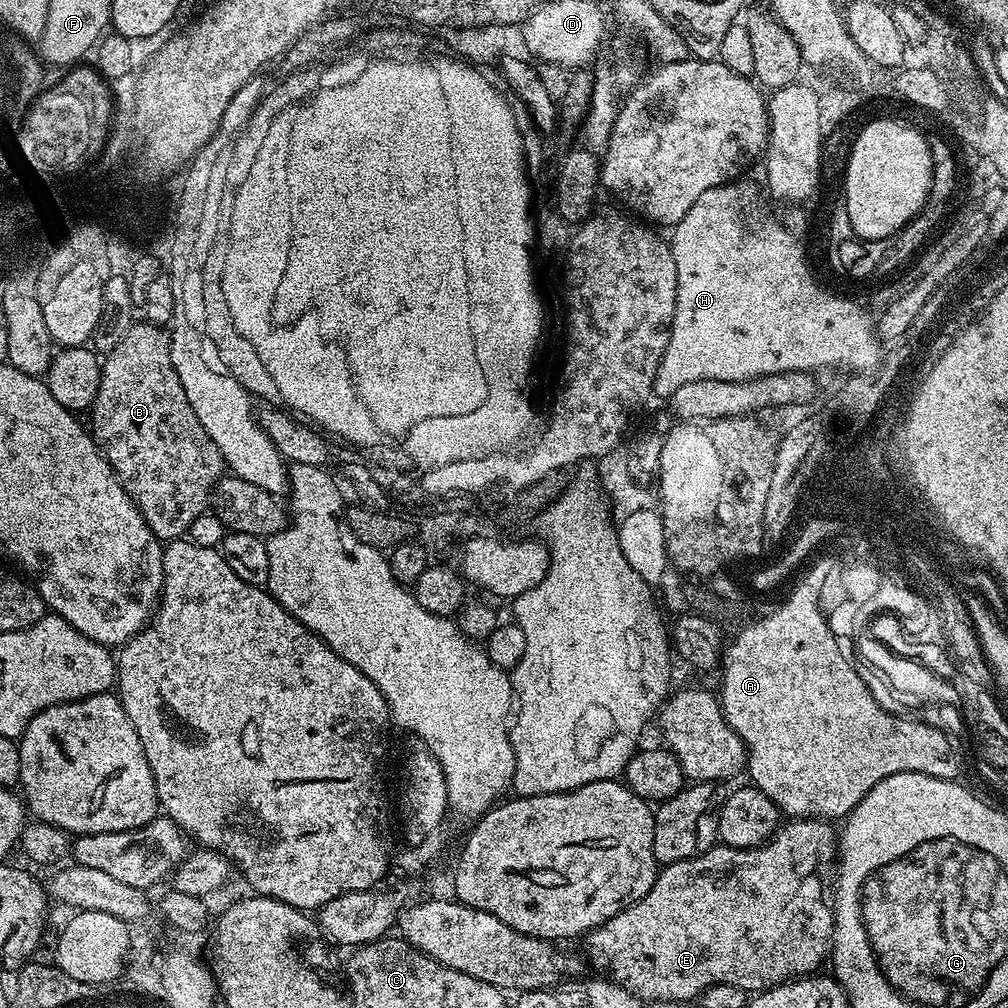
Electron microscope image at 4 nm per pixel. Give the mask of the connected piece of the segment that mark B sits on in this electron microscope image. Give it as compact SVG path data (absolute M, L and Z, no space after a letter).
M133 322L130 330L122 334L122 342L103 357L100 365L100 385L90 409L92 439L100 447L100 453L114 470L124 492L138 506L142 518L161 542L181 539L184 532L200 515L210 508L213 488L225 475L219 468L220 451L214 446L214 438L202 430L190 402L186 402L186 390L176 380L177 371L170 362L167 349L169 334L159 324Z

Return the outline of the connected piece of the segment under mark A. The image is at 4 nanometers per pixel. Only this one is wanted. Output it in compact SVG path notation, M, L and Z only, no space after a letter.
M827 619L821 624L816 624L814 632L758 632L749 630L736 641L735 648L728 655L727 680L725 681L725 691L718 697L720 709L724 711L724 717L728 725L738 734L738 738L744 743L746 753L746 776L749 776L751 783L770 802L774 802L781 813L788 818L821 818L820 816L837 816L843 818L866 798L866 794L882 778L890 778L890 774L902 774L903 772L917 772L918 774L930 774L934 778L943 780L956 780L962 772L962 745L954 742L951 735L940 728L935 728L923 719L911 720L908 716L895 716L892 712L887 712L878 701L872 697L872 692L868 689L866 681L860 677L860 672L848 661L846 653L840 649L840 644L836 641L836 636L832 633L831 623Z

